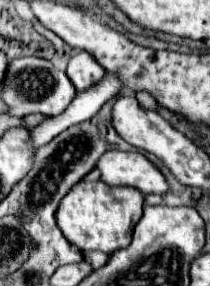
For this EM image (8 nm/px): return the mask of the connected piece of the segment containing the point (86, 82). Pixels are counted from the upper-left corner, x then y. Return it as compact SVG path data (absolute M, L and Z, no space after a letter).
M76 52L68 62L66 74L72 80L72 84L76 86L76 90L82 92L82 90L92 88L96 82L100 82L104 78L106 70L88 52Z

